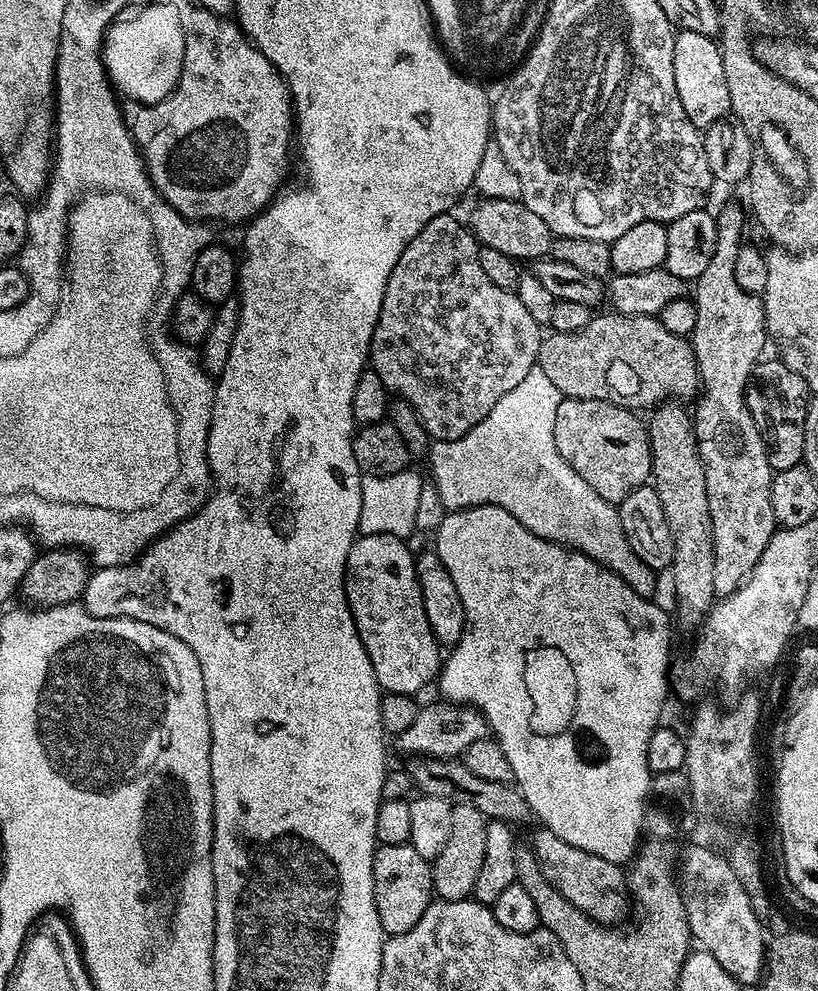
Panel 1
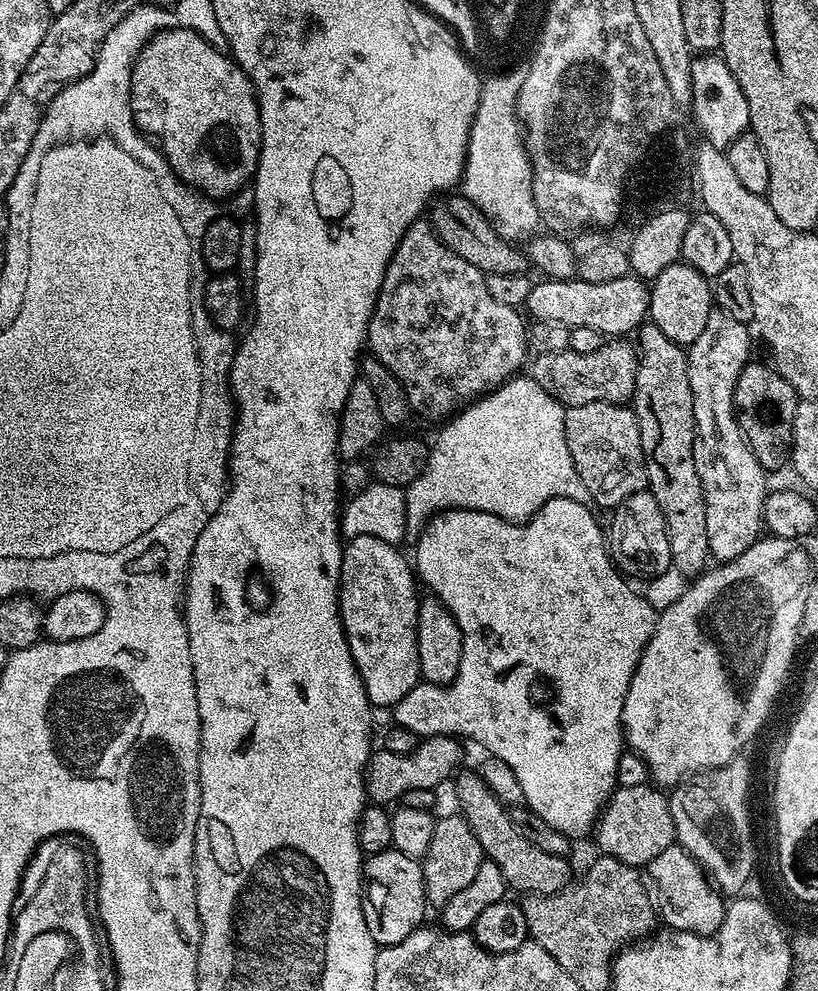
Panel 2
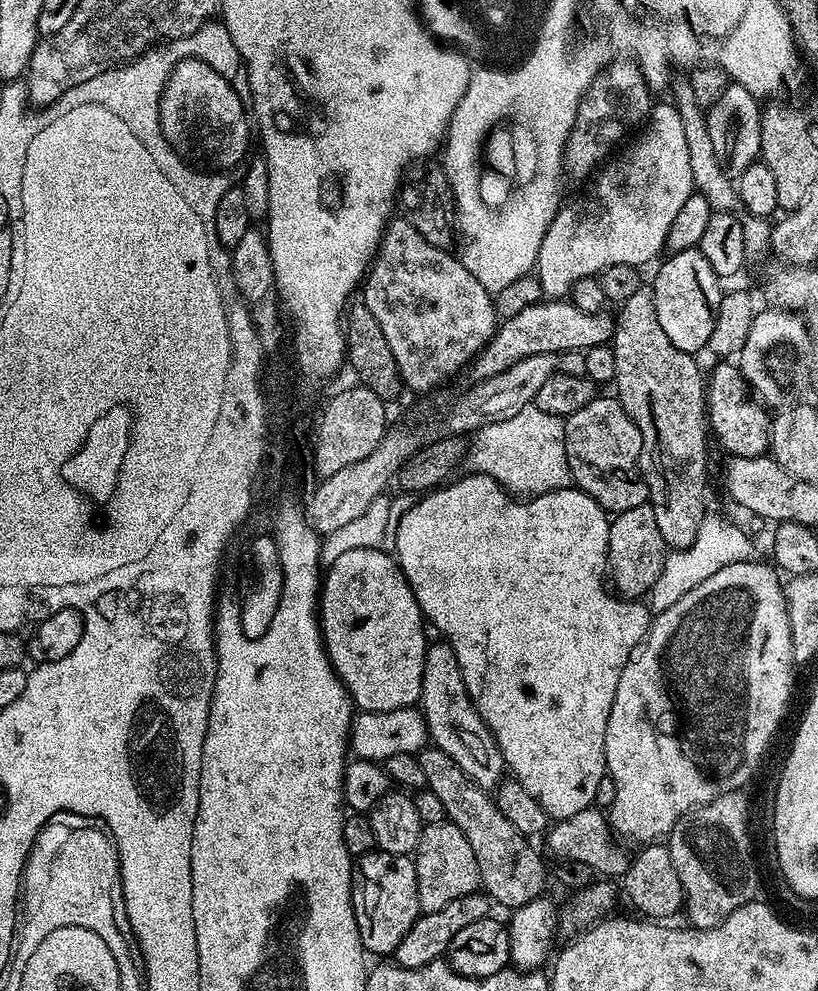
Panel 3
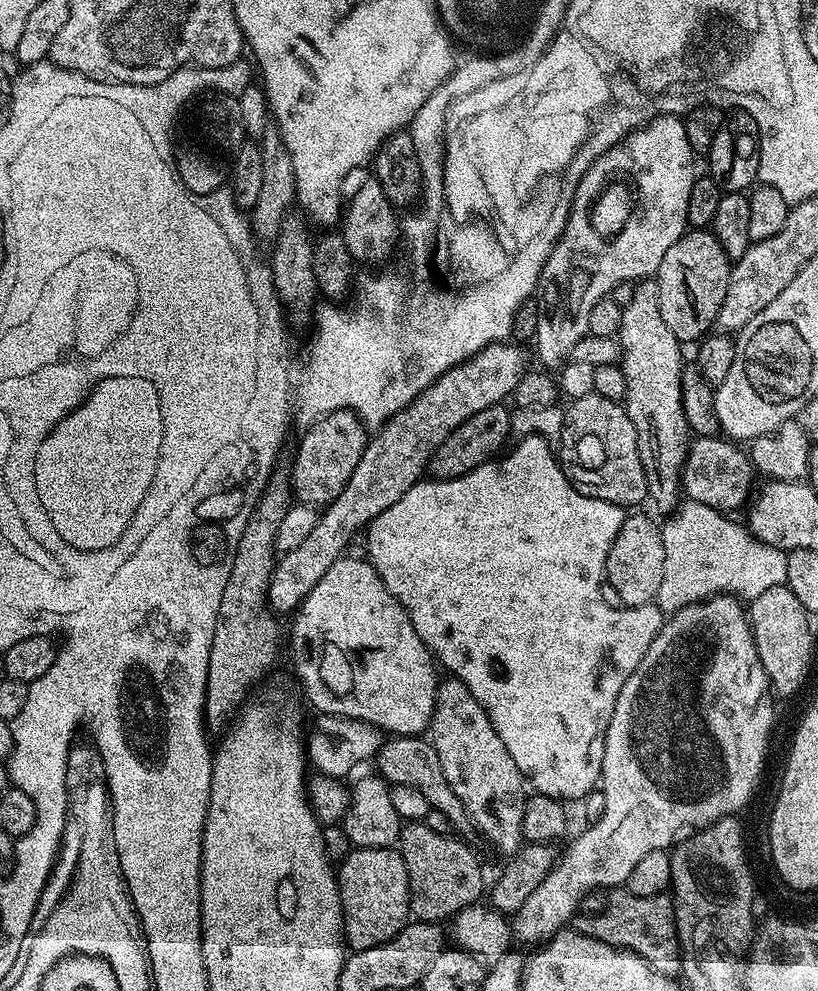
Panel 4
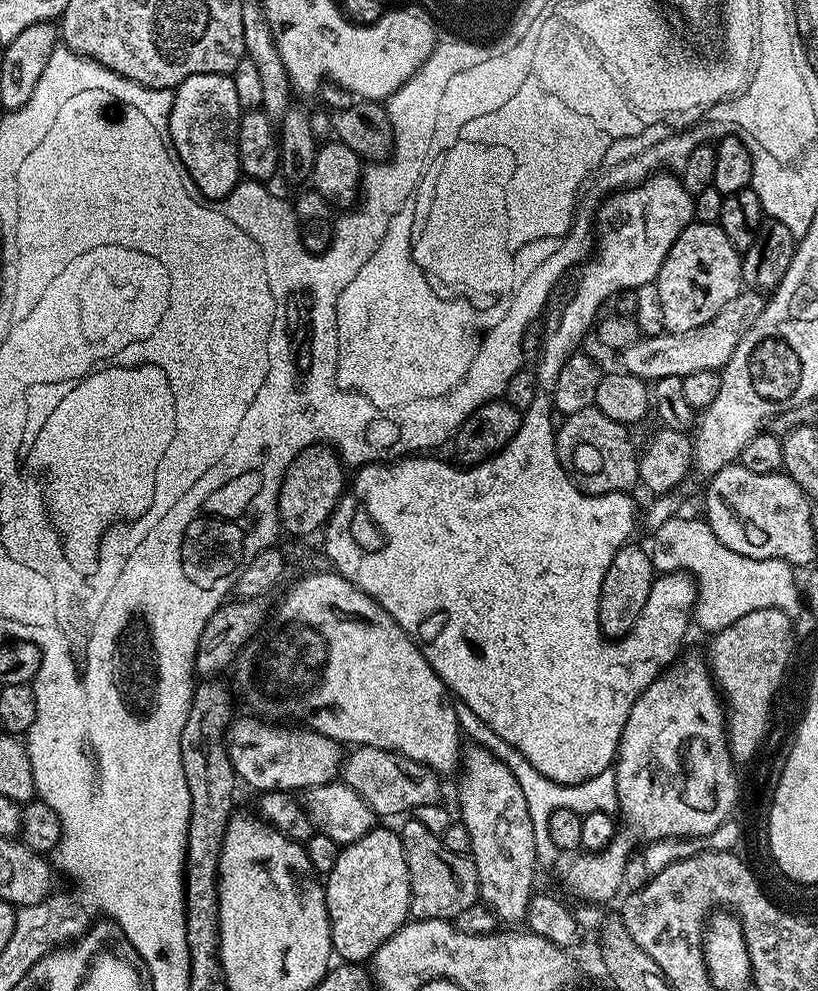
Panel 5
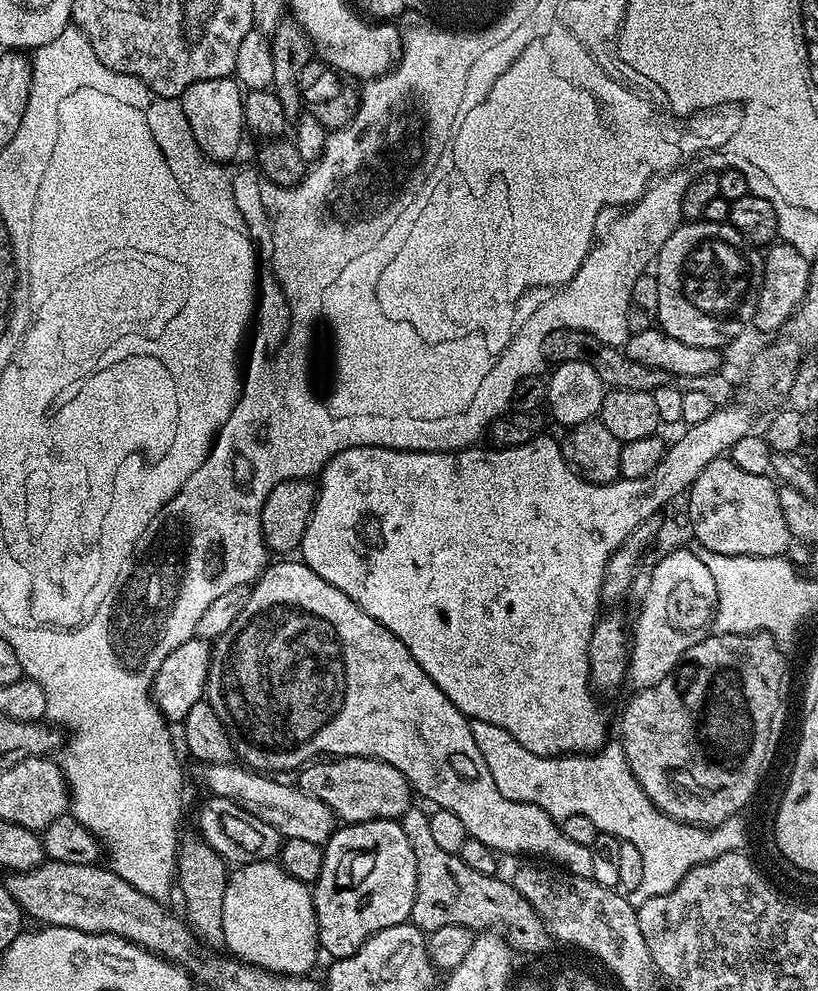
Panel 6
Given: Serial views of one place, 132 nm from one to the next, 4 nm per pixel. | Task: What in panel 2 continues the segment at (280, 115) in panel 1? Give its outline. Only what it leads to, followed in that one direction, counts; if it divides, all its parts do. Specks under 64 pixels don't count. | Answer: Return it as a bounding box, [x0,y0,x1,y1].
[132,28,260,198]

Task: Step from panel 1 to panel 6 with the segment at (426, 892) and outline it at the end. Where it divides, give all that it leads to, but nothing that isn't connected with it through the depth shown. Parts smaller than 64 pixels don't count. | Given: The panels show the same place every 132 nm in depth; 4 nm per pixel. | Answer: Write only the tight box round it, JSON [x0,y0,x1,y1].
[312,820,416,957]

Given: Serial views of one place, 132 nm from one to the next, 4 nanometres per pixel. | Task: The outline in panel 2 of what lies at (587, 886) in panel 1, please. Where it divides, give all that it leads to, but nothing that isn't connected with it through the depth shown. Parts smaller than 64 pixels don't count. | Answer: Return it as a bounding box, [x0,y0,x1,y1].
[455,771,573,894]

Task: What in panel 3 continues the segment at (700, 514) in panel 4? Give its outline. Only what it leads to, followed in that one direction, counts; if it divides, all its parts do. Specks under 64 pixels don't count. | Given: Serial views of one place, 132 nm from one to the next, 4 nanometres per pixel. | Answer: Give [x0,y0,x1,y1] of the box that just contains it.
[650,515,753,613]

